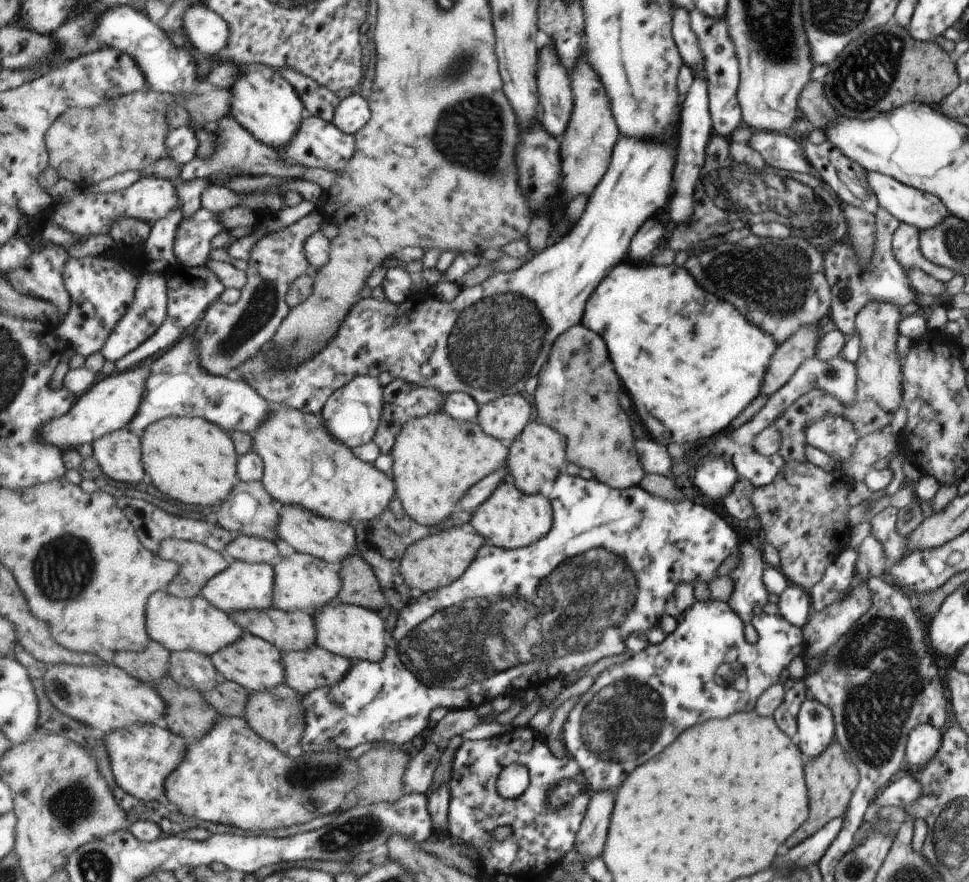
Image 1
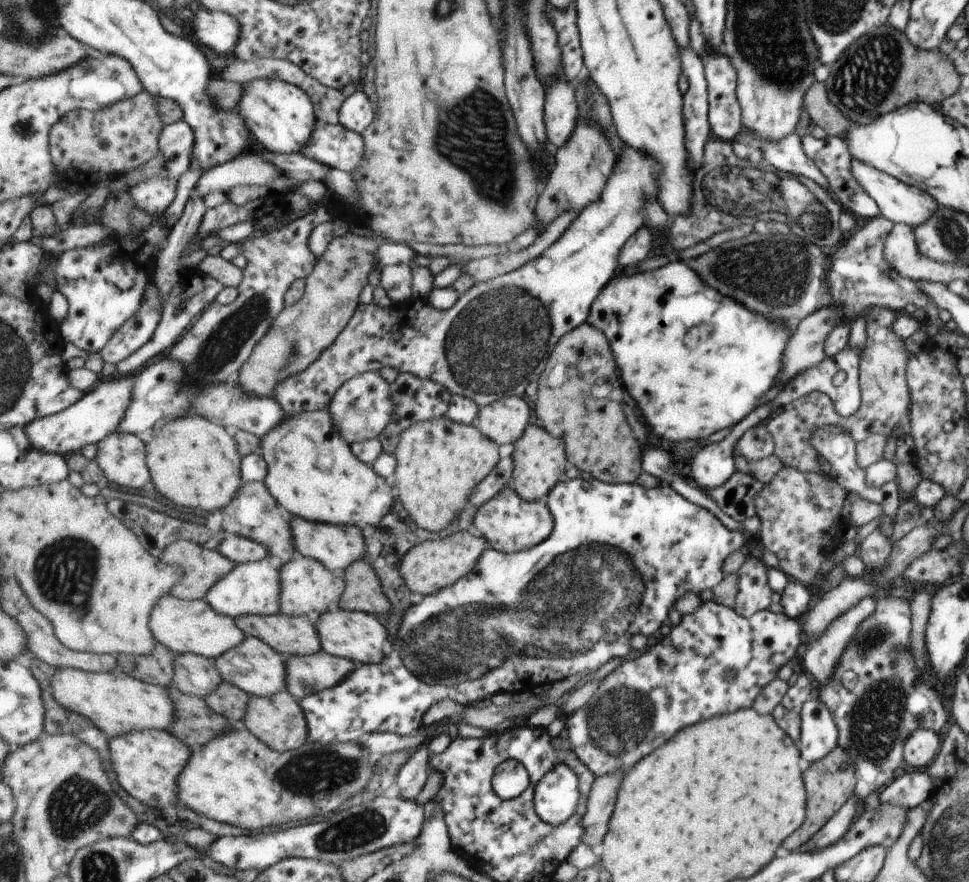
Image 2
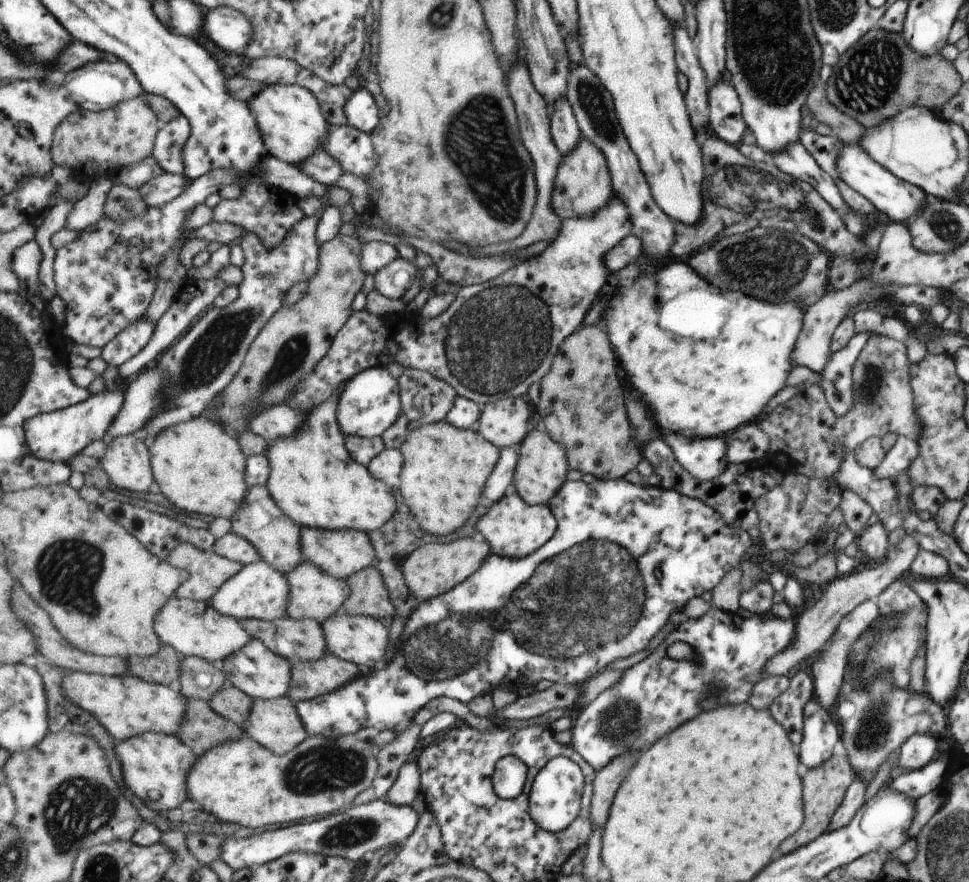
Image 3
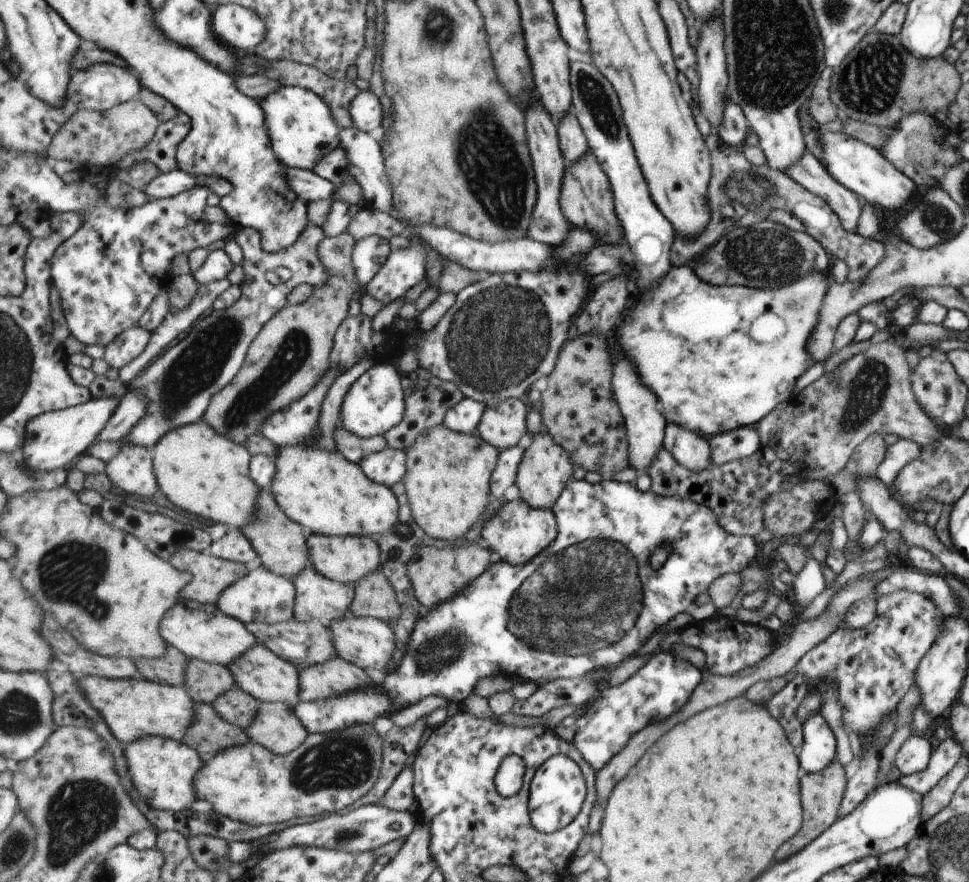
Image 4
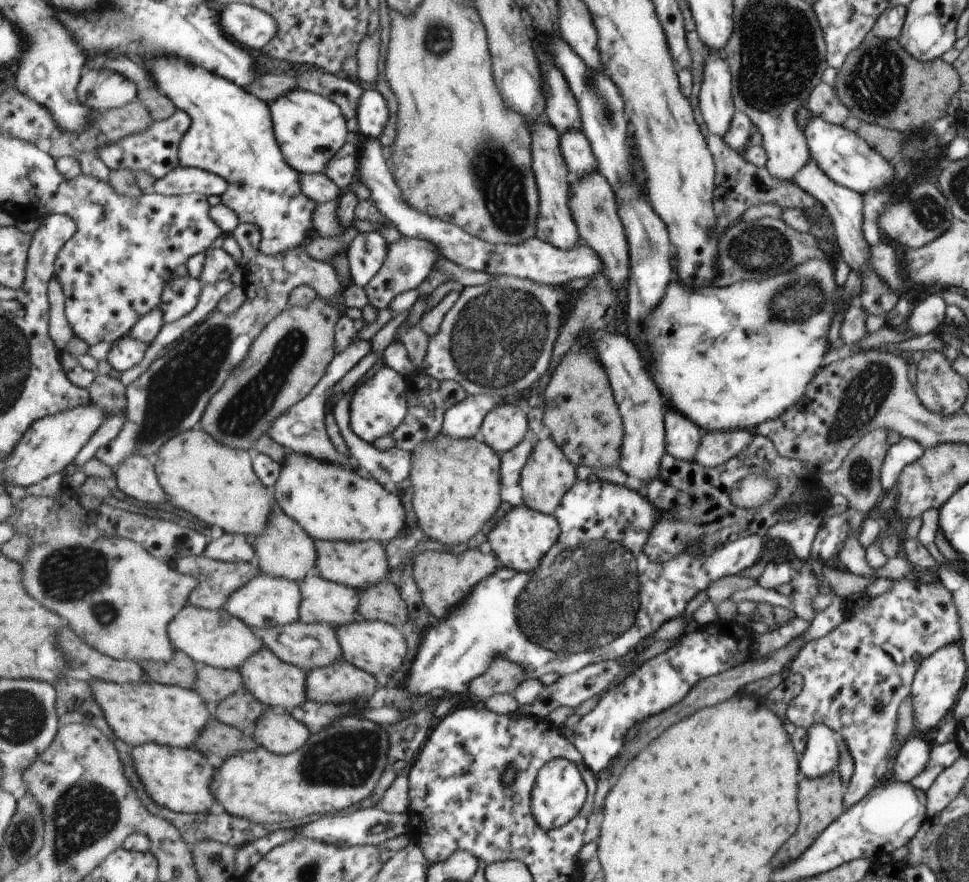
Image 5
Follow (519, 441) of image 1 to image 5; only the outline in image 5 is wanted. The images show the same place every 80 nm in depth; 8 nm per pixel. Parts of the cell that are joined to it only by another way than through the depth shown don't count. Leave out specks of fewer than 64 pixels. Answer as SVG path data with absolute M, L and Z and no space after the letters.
M553 438L540 440L533 447L533 452L522 470L520 486L523 490L523 503L533 510L553 515L560 505L561 498L575 482L575 468L567 462L565 452Z

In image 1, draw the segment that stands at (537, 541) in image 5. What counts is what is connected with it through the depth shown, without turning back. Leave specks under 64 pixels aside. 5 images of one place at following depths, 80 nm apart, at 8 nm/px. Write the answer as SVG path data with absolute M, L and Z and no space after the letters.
M506 479L496 488L493 496L475 510L469 523L487 542L503 548L518 549L541 541L551 532L554 507L547 491L528 495L520 491L511 479Z

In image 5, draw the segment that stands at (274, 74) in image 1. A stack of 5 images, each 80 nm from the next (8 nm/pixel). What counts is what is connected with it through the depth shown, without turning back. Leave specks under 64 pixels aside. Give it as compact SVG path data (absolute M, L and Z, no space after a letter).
M297 86L270 103L270 107L286 161L301 174L323 173L338 150L352 138L342 108L322 94Z

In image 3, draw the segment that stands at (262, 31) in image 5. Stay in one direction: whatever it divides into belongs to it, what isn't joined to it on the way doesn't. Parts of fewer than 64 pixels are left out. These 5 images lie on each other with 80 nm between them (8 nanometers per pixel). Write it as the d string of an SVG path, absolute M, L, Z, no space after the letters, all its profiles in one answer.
M229 7L208 9L202 28L207 40L213 42L221 54L234 52L244 55L246 46L254 37L250 19L242 12Z

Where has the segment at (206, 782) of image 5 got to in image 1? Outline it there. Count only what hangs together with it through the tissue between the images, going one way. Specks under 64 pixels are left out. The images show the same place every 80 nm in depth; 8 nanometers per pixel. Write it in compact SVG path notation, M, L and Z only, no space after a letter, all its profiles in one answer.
M153 723L131 725L128 729L107 733L104 743L110 754L117 784L129 794L147 802L166 801L166 778L185 760L190 745L182 736Z

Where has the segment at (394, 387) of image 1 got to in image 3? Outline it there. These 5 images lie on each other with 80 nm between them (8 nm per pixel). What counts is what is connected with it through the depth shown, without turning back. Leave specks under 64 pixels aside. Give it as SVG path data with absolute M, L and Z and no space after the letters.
M406 369L399 377L398 382L400 383L403 415L387 432L383 433L383 440L389 449L399 449L413 429L447 419L448 412L451 412L456 398L459 396L455 388L448 382L437 378L429 371Z

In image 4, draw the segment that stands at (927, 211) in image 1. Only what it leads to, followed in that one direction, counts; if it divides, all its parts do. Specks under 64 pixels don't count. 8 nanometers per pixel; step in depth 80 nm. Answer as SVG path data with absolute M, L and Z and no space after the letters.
M817 128L815 132L822 148L822 160L819 162L839 184L854 192L863 202L883 210L897 210L909 200L916 184L891 166L875 147L847 137L842 132L831 132L823 128Z

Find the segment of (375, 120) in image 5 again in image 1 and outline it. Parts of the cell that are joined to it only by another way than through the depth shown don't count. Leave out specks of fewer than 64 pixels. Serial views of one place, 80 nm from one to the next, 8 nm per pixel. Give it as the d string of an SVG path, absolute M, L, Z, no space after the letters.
M353 92L345 97L337 107L334 114L334 123L343 132L354 135L360 131L372 117L372 110L368 99Z

